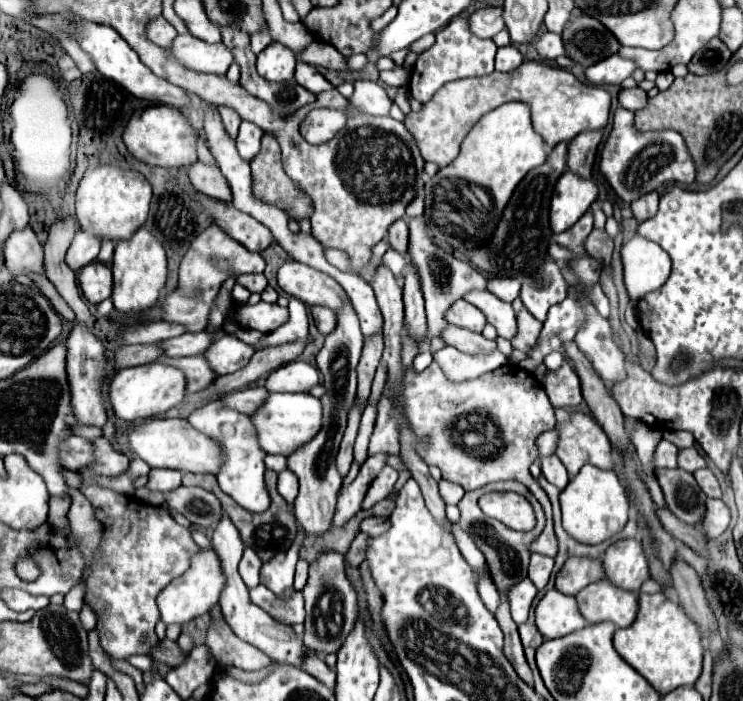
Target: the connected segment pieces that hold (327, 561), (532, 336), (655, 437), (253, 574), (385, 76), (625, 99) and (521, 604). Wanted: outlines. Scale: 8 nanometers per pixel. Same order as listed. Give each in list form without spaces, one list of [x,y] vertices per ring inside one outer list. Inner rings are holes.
[[[325,551],[315,565],[309,565],[309,579],[303,587],[305,597],[305,633],[303,641],[311,651],[319,655],[337,653],[343,645],[345,637],[353,629],[355,615],[357,615],[357,595],[345,575],[345,557],[337,551]]]
[[[521,309],[517,313],[517,335],[511,339],[511,345],[515,349],[527,353],[535,345],[539,333],[541,333],[541,327],[543,327],[541,321],[531,317],[531,313],[527,309]]]
[[[637,423],[635,429],[631,429],[631,443],[635,445],[635,451],[637,451],[639,459],[643,461],[643,465],[651,471],[655,471],[651,457],[653,457],[653,451],[655,451],[659,441],[661,441],[661,431],[651,429],[649,425]]]
[[[245,547],[243,557],[241,557],[241,563],[239,563],[239,575],[241,575],[241,579],[245,581],[247,587],[259,585],[259,569],[261,569],[259,555],[255,555],[253,549],[247,549]]]
[[[397,67],[393,71],[381,71],[379,73],[379,79],[385,83],[385,85],[395,85],[395,87],[403,87],[407,85],[409,81],[409,71],[405,67]]]
[[[639,87],[633,89],[621,89],[619,91],[619,105],[629,109],[629,111],[637,111],[643,109],[647,105],[647,93]]]
[[[521,579],[519,585],[513,585],[507,591],[507,599],[509,599],[509,607],[511,607],[511,615],[515,623],[525,623],[531,603],[537,595],[535,585],[529,579]]]

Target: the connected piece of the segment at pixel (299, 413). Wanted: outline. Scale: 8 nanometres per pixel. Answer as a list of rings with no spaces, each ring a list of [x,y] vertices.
[[[269,393],[265,405],[253,415],[253,425],[259,433],[259,443],[267,453],[289,457],[293,449],[303,447],[319,431],[323,419],[321,401],[309,393]]]

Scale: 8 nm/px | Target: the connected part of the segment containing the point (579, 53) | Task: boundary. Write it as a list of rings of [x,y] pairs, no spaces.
[[[587,15],[571,19],[561,37],[563,45],[567,45],[567,57],[581,67],[595,65],[597,61],[615,55],[621,47],[607,27]]]

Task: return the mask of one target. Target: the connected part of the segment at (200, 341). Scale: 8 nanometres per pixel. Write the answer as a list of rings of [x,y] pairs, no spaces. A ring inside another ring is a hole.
[[[183,333],[175,339],[163,341],[163,349],[167,357],[185,357],[185,355],[201,355],[213,343],[213,333]]]

